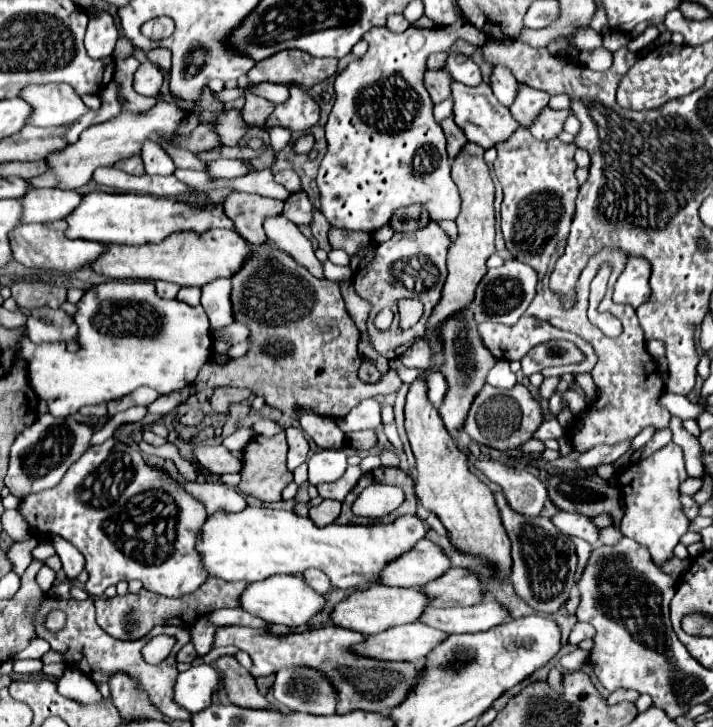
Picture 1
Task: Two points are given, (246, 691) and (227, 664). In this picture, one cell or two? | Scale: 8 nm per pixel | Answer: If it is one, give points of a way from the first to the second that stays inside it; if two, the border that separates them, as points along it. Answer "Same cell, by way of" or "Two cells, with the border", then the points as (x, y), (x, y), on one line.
Same cell, by way of (237, 679)

